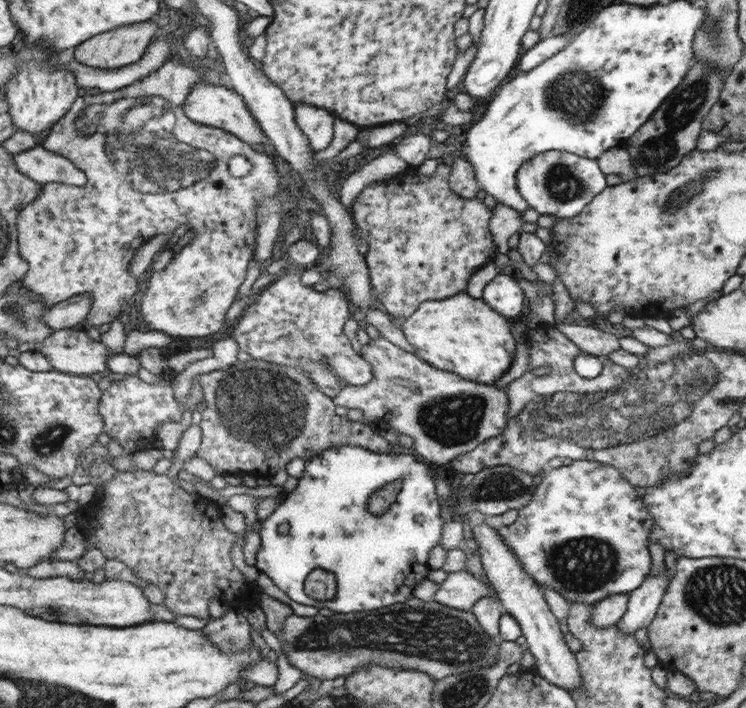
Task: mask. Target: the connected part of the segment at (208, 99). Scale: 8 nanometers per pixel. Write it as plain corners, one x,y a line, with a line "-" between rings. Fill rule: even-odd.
206,82
196,84
189,92
185,100
183,111
189,120
199,124
205,124
206,127
222,128
223,131
245,141
251,146
258,145
265,140
263,130
257,124
254,116
249,112
248,105
244,103
240,93
228,90
221,85
210,85

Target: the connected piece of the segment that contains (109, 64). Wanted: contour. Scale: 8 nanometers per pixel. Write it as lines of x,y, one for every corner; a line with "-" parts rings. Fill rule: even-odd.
157,19
125,25
87,40
75,50
75,60
100,69
123,68
139,62
155,38

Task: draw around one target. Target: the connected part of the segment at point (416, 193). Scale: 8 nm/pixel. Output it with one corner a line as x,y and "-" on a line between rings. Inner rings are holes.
438,164
431,176
423,176
416,169
413,166
411,166
411,169
408,169
407,166
402,173
392,176
389,180
377,181
376,183
364,186
364,189
354,198
353,203
350,205
353,222
355,227
359,229
358,236
361,240
365,240
365,244
367,244
364,263
370,272
369,284
372,284
372,292
376,294
377,300
380,302
382,310
385,313
402,320
407,319
409,315
413,314
416,308
423,302
443,300
449,298
449,296
461,294
465,291
469,276
479,269
479,266
489,263
491,258
493,258
493,254
495,254
493,238
491,238
488,228
491,211
483,203
481,195
466,199
452,192
448,183
450,166

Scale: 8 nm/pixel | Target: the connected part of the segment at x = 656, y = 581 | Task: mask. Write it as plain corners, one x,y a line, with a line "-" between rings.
667,569
656,576
645,576
640,587
627,593
625,612
615,626
622,633
635,632
638,628
646,627
655,616
670,578

